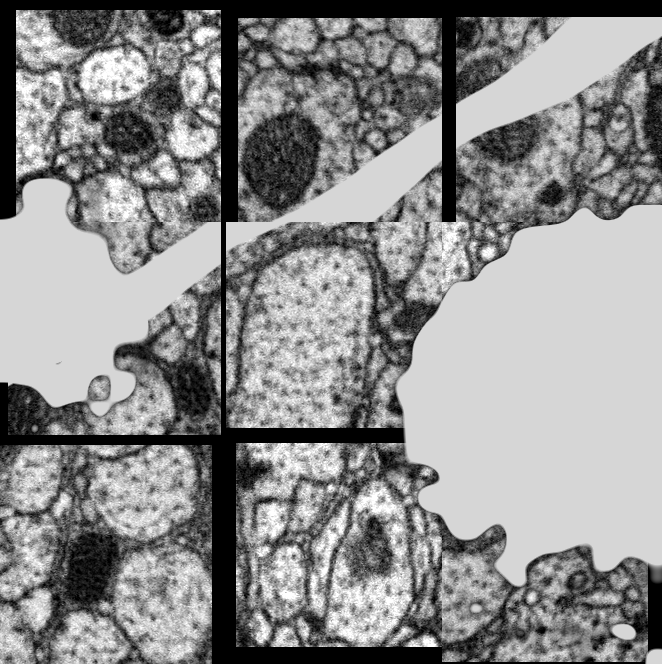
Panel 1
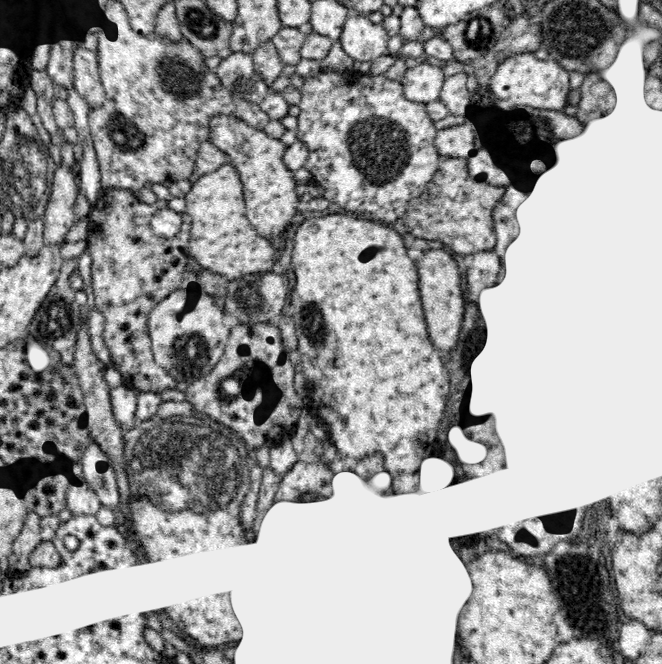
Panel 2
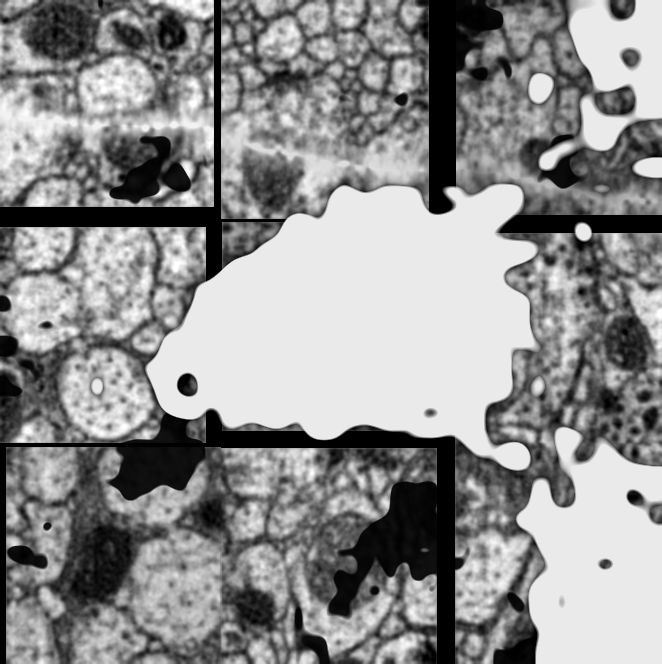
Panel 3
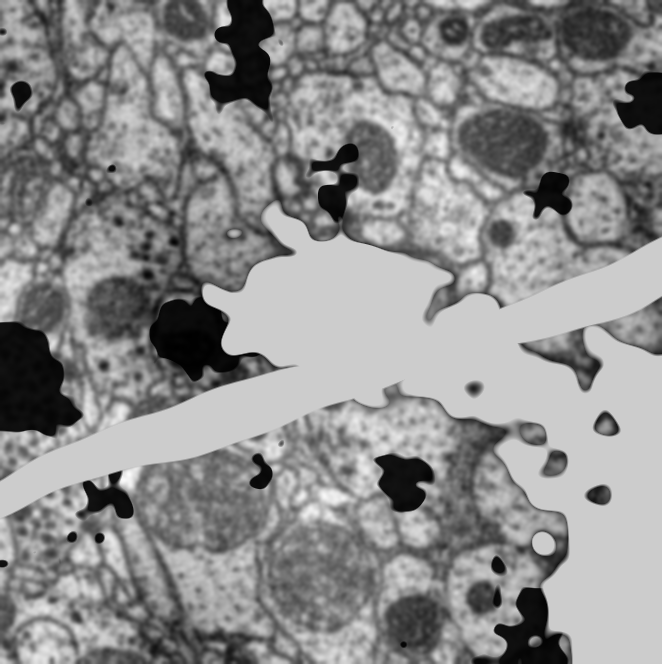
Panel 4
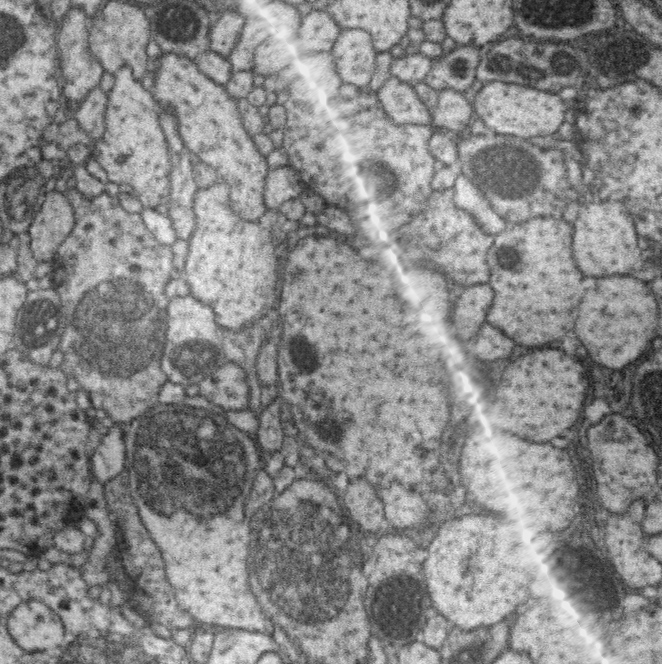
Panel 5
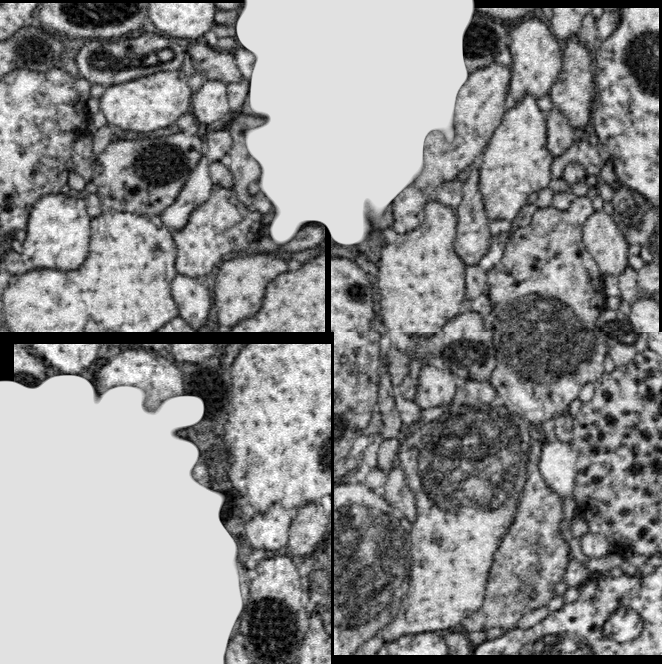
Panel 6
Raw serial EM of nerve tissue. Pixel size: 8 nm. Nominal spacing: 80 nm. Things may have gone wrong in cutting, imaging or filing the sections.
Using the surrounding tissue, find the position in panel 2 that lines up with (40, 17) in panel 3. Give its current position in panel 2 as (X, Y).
(601, 14)

